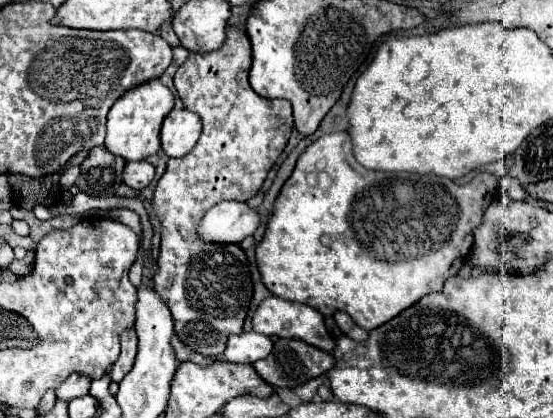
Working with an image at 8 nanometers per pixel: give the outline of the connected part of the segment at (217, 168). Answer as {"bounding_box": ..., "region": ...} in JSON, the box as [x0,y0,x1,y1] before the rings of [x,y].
{"bounding_box":[152,27,294,357],"region":[[[228,27],[226,41],[218,51],[190,51],[188,59],[178,67],[174,87],[184,107],[200,115],[202,135],[186,157],[168,159],[152,199],[164,223],[164,241],[154,275],[156,291],[172,311],[180,341],[208,357],[220,357],[226,349],[226,339],[242,331],[252,299],[252,279],[240,245],[202,241],[196,227],[216,203],[224,199],[248,201],[260,191],[294,127],[288,101],[270,101],[252,91],[248,83],[250,61],[248,35],[238,27]]]}

